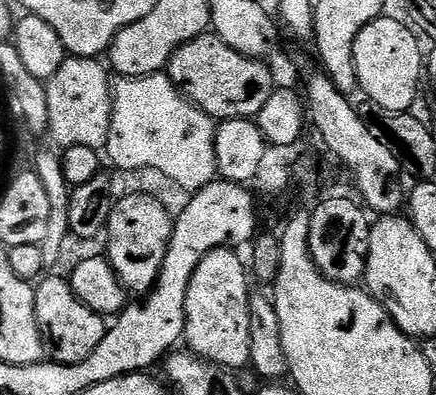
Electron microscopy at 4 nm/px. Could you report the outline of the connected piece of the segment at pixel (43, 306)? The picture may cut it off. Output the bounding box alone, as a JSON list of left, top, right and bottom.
[35,276,107,366]

